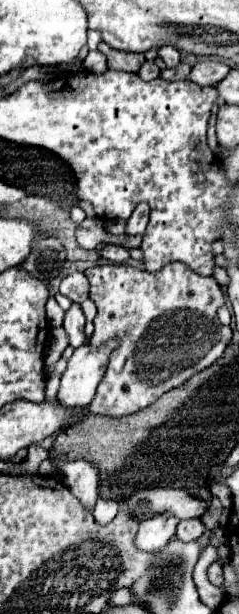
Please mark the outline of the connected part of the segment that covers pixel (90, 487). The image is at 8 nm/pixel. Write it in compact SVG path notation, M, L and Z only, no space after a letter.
M45 460L39 466L39 474L49 475L54 469L59 469L65 474L65 486L73 492L73 496L77 496L77 500L87 510L93 510L97 502L97 484L99 484L97 470L89 462L81 462L81 460L67 464L51 464Z

